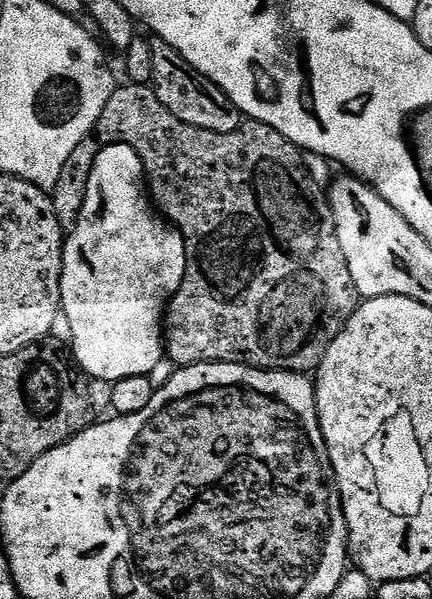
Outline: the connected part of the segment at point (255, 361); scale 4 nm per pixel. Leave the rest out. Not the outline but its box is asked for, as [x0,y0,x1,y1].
[52,83,360,374]

